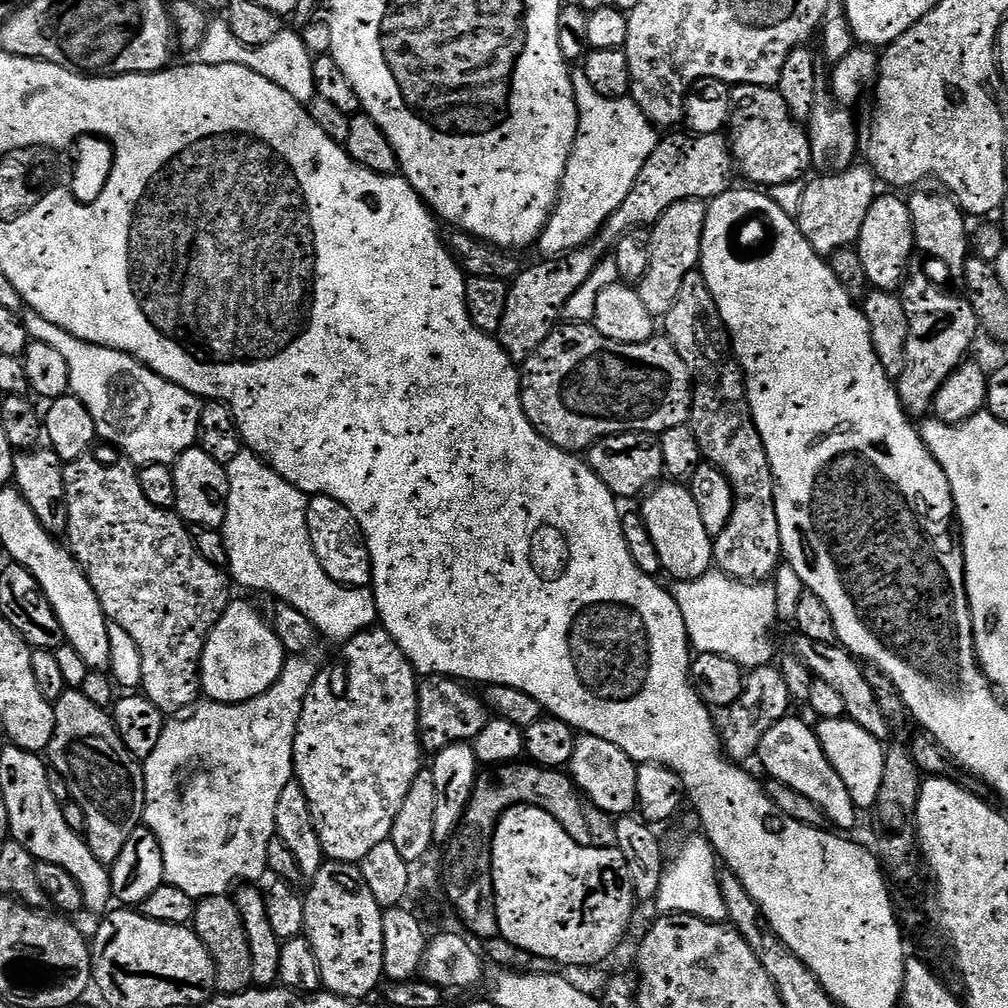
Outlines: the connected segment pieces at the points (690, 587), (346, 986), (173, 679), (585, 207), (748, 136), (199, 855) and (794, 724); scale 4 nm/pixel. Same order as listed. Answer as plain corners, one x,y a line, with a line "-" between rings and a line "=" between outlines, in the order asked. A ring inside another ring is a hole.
710,570
697,580
677,580
671,585
672,596
678,602
678,610
682,610
682,618
686,622
688,643
697,653
722,654
722,658
730,658
738,667
751,670
772,664
777,659
776,644
772,640
764,640
772,632
776,624
776,592
768,582
745,582
735,580
719,570
=
328,860
318,874
311,877
307,888
304,896
304,936
318,957
324,988
343,1000
363,1001
363,996
370,995
379,986
380,980
385,979
382,966
384,909
370,892
359,864
=
92,454
79,456
77,460
69,460
64,465
66,498
70,502
70,526
66,537
67,547
79,562
80,569
86,574
90,586
94,586
94,594
98,594
98,602
102,602
102,610
108,615
109,621
122,626
122,630
126,630
126,634
130,634
130,638
134,638
134,642
138,642
138,654
142,654
142,682
140,688
143,695
148,696
150,702
154,702
154,706
158,706
158,710
162,710
165,714
183,713
185,710
191,709
201,699
200,659
204,653
208,636
214,630
216,623
222,618
224,611
228,609
230,603
230,595
228,596
229,577
221,569
215,568
210,562
206,562
206,558
202,558
202,554
198,554
198,550
192,541
189,525
185,524
176,515
175,511
154,506
154,502
149,502
146,494
142,494
137,465
131,462
103,464
102,461
95,460
94,456
=
582,76
573,77
572,89
576,95
576,109
580,115
578,135
572,147
572,153
566,166
564,180
560,183
560,199
556,202
556,208
548,225
542,230
538,241
538,248
541,248
545,257
563,256
565,252
573,252
576,248
583,248
588,241
596,237
596,233
604,227
610,214
626,202
626,194
634,186
642,166
646,166
646,158
654,154
658,143
658,129
655,124
650,123
646,114
640,109
631,98
606,98
590,86
590,82
=
742,84
735,89
734,96
738,101
738,107
730,121
730,143
732,158
739,175
741,172
748,179
745,181
749,185
763,186
768,190
786,182
803,181
813,171
811,136
806,131
805,125
794,119
780,91
775,87
=
293,656
285,659
282,674
274,686
253,700
244,704
204,702
188,714
193,716
169,719
162,730
158,747
151,752
150,758
142,762
143,823
162,846
165,881
190,894
193,900
199,902
206,896
227,896
237,886
245,882
260,882
256,880
266,876
266,852
270,850
270,841
276,836
274,806
278,806
282,789
294,780
294,734
302,714
302,702
306,702
306,694
310,694
310,686
314,686
317,671
317,665
312,665
308,658
-
188,760
204,760
212,771
212,780
206,786
192,788
180,797
180,772
185,771
=
792,719
779,720
766,732
766,738
760,743
758,761
772,775
771,779
775,783
790,786
798,790
798,794
806,794
810,802
814,802
824,811
825,821
829,825
837,824
832,826
840,830
854,827
858,815
857,806
851,800
851,792
845,782
827,760
813,725
808,725
804,720

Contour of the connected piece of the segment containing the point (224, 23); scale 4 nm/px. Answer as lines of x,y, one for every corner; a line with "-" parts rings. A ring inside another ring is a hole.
213,19
206,30
206,38
202,38
198,49
199,63
210,66
226,66
227,64
237,64
246,66
254,70
254,74
262,74
262,78
270,78
274,86
282,86
290,98
294,98
298,103
308,106
317,98
316,87
314,86
314,66
312,53
306,50
302,42
299,31
285,30
278,34
278,38
273,38
271,42
266,42
266,46
246,46
234,38
230,30
227,19

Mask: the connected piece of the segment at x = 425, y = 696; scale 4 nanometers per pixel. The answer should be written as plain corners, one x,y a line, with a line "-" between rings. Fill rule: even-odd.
426,676
420,680
419,722
420,746
425,753
435,754
446,746
467,744
475,740
488,724
490,709
483,695
475,696
467,683
451,676

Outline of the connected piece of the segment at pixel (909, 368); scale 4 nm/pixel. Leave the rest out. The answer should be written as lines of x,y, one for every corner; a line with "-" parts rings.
913,271
902,285
902,299
906,310
906,322
910,326
910,334
906,338
906,370
902,370
898,381
900,405
909,417
924,418
932,412
932,403
938,390
958,365
965,363
968,351
972,348
976,336
980,332
980,323
970,306
970,302
963,295
955,296
947,292
940,284
935,284
924,272

